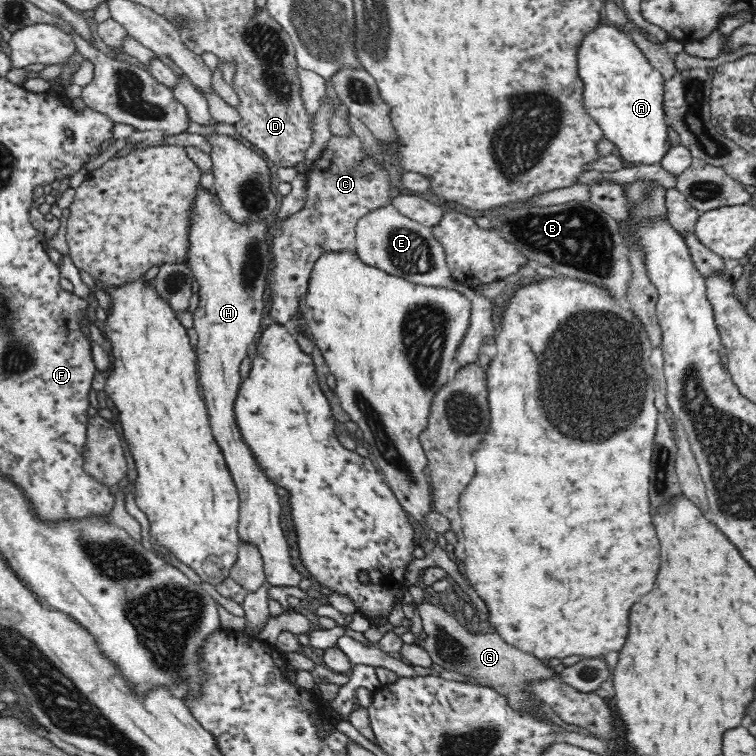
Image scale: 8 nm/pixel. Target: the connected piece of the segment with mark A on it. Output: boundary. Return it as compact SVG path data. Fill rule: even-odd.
M598 25L580 43L578 72L583 80L586 112L614 143L619 156L635 165L660 164L672 146L665 119L665 79L645 57L629 32L615 25Z

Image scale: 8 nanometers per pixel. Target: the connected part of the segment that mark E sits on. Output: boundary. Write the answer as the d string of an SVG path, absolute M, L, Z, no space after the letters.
M392 205L372 210L356 226L355 251L364 265L374 266L387 274L424 286L454 289L458 284L448 267L446 251L430 230L404 216Z

